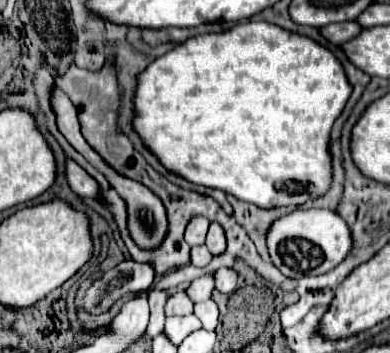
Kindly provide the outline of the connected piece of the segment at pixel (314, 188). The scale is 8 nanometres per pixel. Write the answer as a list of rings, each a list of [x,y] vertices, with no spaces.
[[[265,21],[239,23],[225,33],[209,33],[209,35],[191,37],[185,43],[171,49],[169,53],[165,53],[163,57],[157,57],[153,63],[149,63],[149,67],[137,75],[137,89],[133,95],[133,111],[135,111],[133,129],[141,137],[143,145],[159,159],[159,163],[167,171],[187,179],[189,183],[203,185],[209,189],[219,189],[227,195],[233,195],[241,201],[253,203],[253,205],[263,207],[263,209],[283,207],[283,205],[297,207],[313,197],[323,195],[329,189],[329,183],[331,183],[331,155],[327,149],[329,131],[331,131],[333,121],[341,115],[349,95],[351,95],[351,85],[345,77],[345,71],[343,71],[341,63],[337,61],[337,57],[329,49],[321,47],[319,43],[315,43],[309,37],[289,33],[273,23],[265,23]]]

